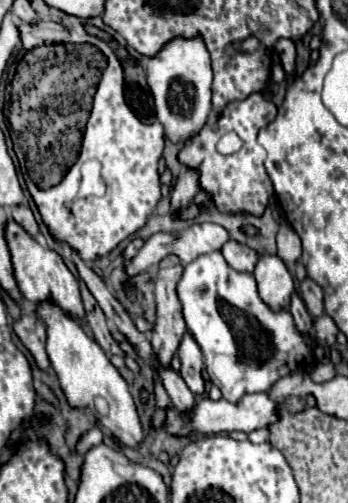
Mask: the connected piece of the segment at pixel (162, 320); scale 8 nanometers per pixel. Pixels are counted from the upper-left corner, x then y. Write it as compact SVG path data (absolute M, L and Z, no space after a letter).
M166 255L156 273L156 321L150 331L152 347L164 365L170 367L170 359L176 353L182 335L186 333L180 301L176 297L176 283L184 267L178 255Z

